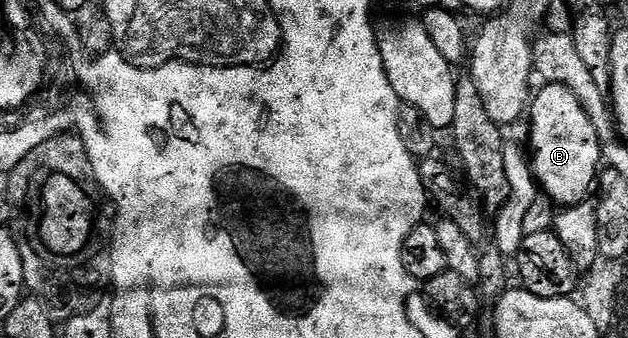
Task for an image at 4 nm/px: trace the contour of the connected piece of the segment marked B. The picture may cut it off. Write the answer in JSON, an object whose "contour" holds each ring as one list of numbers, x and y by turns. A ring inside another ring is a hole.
{"contour":[[543,83,541,87,542,89,540,89,539,92,537,89,536,95,533,97,532,103,528,109,528,121,530,120,530,150,528,146,528,152,530,156,531,154,534,155,534,162,532,161,534,177,540,185,541,191,545,193,545,195,550,196,555,205,569,206,571,204,581,204,587,199,587,197,589,197,586,195,589,194,590,187,592,187,593,184,595,187,596,181,599,179,600,169,603,167,604,164,602,158,602,143,598,140,598,135,596,134,596,130,594,129,594,124,590,121,589,114,586,113,586,107,582,105,582,103,580,102,580,98,574,93,573,90,571,90,571,88,566,88,563,84,548,83]]}

